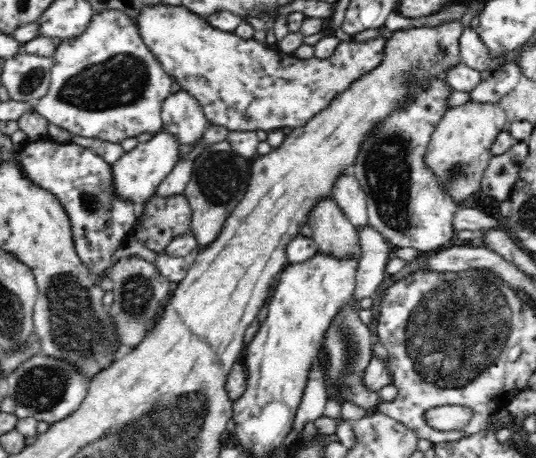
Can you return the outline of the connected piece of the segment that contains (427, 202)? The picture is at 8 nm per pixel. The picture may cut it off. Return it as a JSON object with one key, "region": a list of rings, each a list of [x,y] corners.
{"region":[[[441,82],[431,85],[429,91],[421,91],[413,99],[413,103],[407,107],[407,110],[391,113],[391,117],[383,122],[383,126],[377,127],[367,137],[367,141],[361,147],[361,153],[357,154],[353,174],[359,180],[367,196],[369,225],[375,228],[393,249],[413,247],[419,253],[427,255],[427,253],[448,248],[451,246],[449,245],[451,239],[455,239],[456,231],[452,224],[453,215],[460,207],[454,203],[449,194],[445,194],[445,190],[441,188],[437,178],[431,174],[431,170],[427,170],[427,166],[423,162],[423,154],[429,144],[429,139],[439,120],[443,118],[447,111],[451,93],[451,87]]]}

